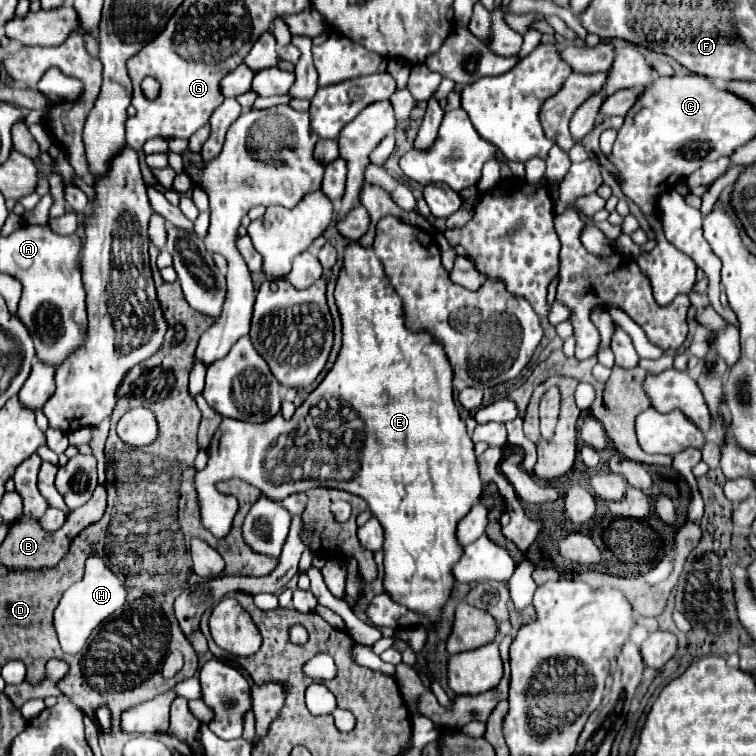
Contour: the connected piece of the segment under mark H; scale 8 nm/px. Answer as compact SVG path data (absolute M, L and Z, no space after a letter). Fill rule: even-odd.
M95 553L90 555L85 563L85 572L81 581L73 584L62 596L53 615L53 625L59 635L61 649L65 653L82 653L85 651L91 631L99 627L103 621L121 615L127 599L127 587L117 573L109 569L105 557ZM69 621L69 623L63 623Z

